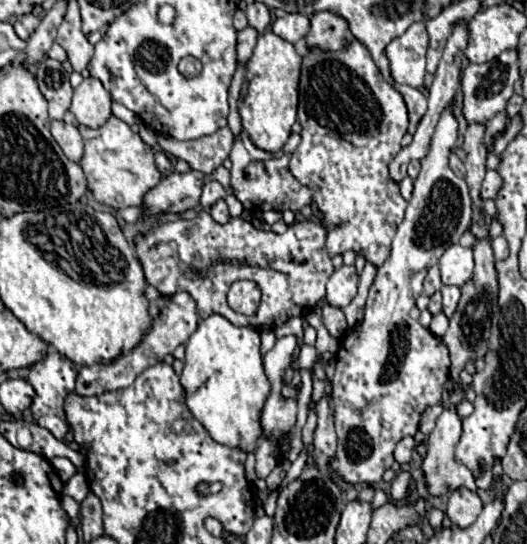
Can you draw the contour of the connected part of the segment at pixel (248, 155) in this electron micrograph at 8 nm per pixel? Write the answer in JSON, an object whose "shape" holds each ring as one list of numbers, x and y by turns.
{"shape":[[291,133,283,153,267,153,267,151,259,151,251,139,247,139,247,135,239,135,235,139,235,145,231,149,231,187,235,197,243,203,243,207,247,211,285,211,291,209,293,213,297,213,303,205,311,205,313,203,313,191,309,187,305,187,303,183,299,183,291,171,289,171,289,159,291,153,295,151,295,147,299,145,299,135]]}

